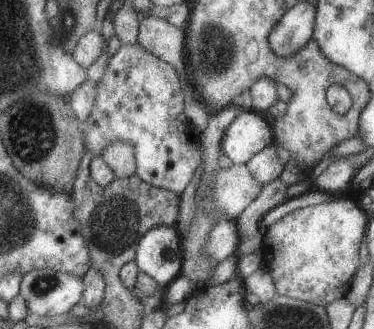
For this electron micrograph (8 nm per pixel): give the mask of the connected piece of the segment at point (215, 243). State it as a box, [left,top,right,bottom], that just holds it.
[206,219,238,262]

